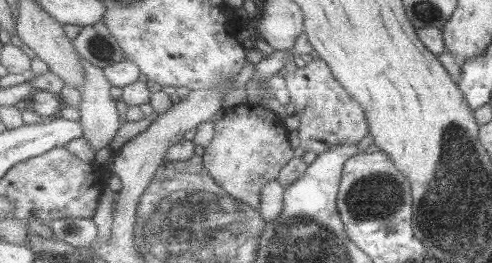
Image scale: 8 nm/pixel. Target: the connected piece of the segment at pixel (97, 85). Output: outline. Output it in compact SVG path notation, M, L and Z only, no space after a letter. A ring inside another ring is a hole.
M82 57L87 70L87 85L81 106L84 137L97 151L113 143L119 129L123 127L117 101L113 99L113 83L108 80L103 67Z

